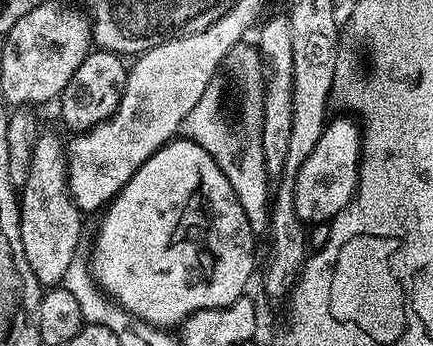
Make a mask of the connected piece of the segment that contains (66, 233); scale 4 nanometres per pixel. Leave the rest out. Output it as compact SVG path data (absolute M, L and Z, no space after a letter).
M39 132L32 151L31 166L28 167L27 181L20 188L20 239L24 243L24 255L28 259L28 267L32 267L32 275L36 275L38 284L43 287L61 286L64 271L75 264L78 244L82 241L82 220L84 214L79 209L70 193L70 163L68 145L58 133Z

